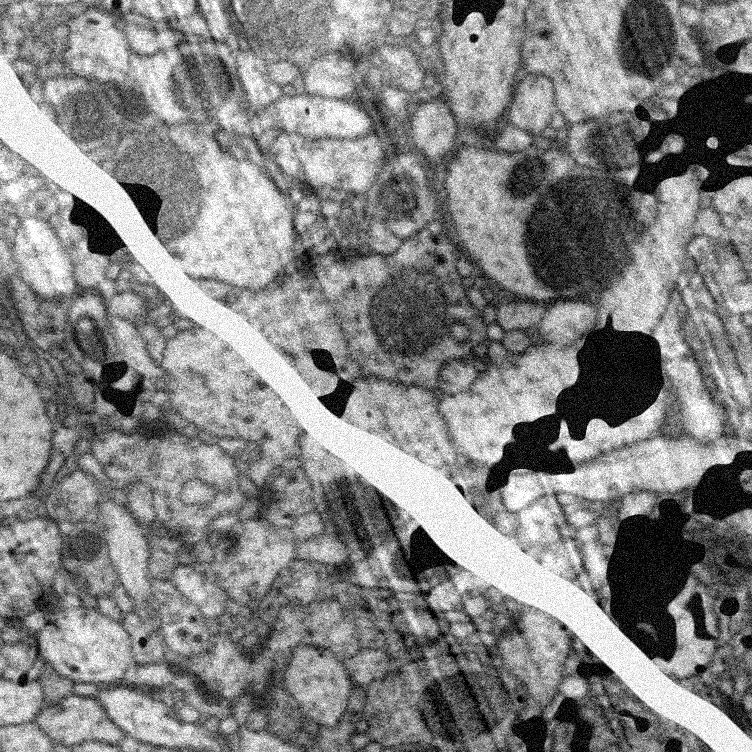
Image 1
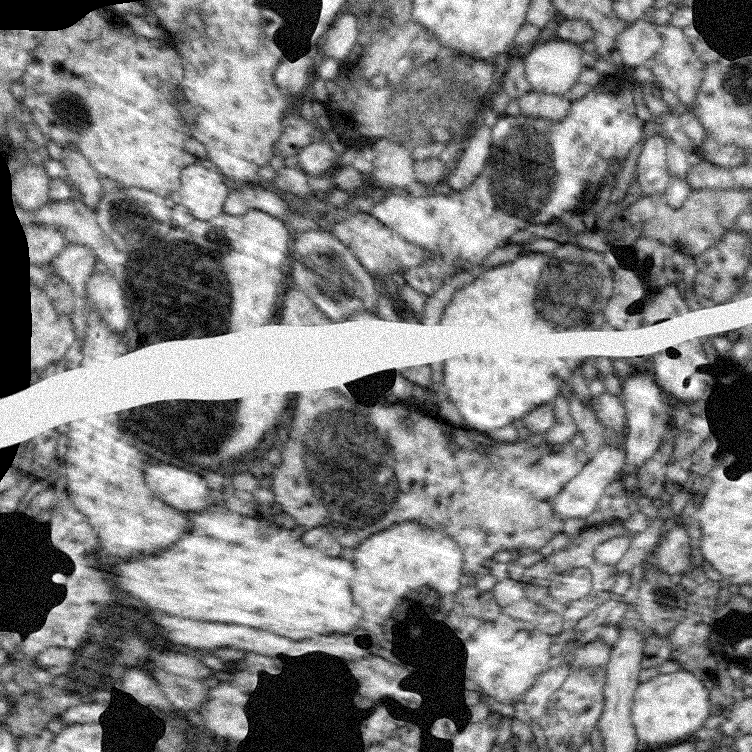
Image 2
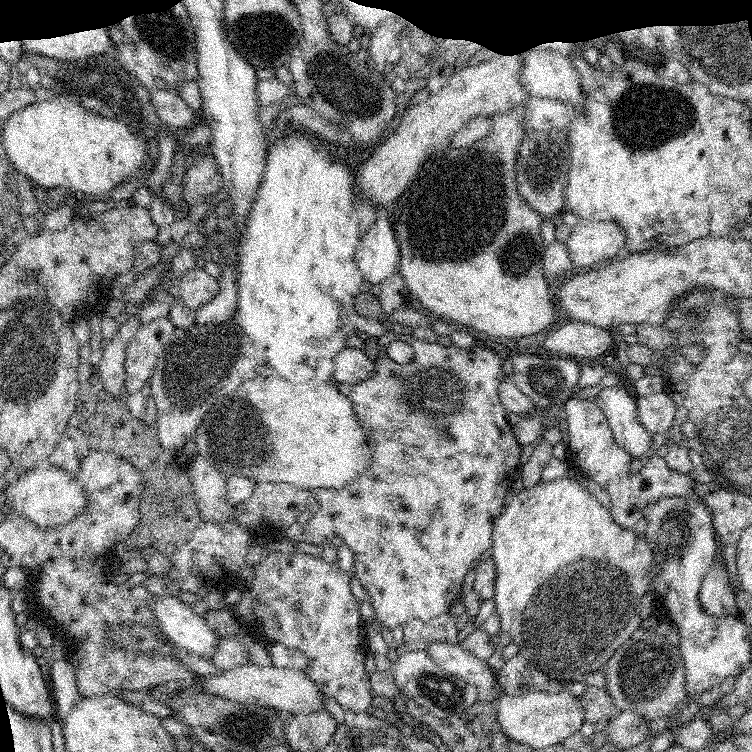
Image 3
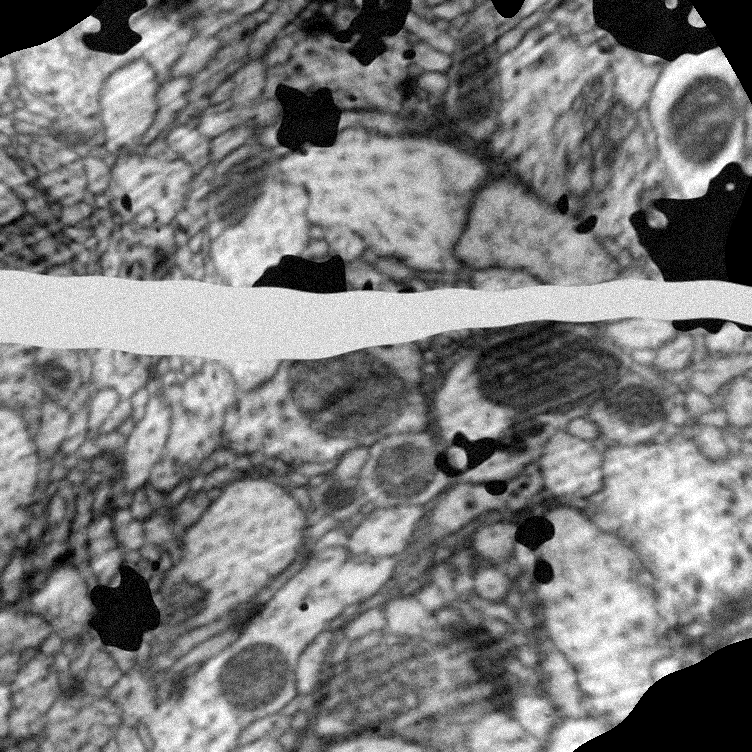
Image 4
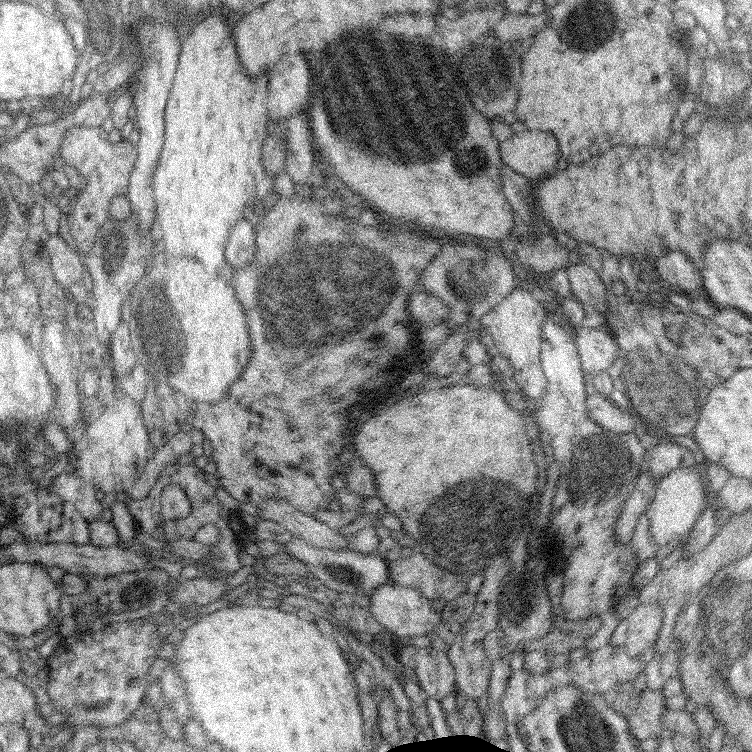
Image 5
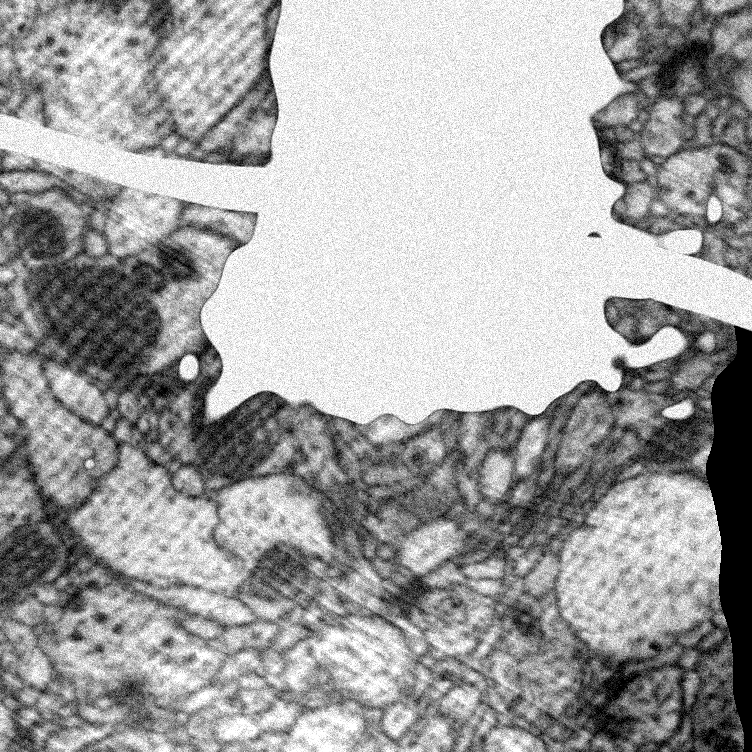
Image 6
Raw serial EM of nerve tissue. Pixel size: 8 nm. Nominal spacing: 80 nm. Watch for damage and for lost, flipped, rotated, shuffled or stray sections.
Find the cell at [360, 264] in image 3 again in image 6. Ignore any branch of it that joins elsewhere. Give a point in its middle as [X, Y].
[86, 401]

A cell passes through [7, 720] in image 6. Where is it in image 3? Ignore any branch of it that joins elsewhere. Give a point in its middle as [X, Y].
[62, 144]

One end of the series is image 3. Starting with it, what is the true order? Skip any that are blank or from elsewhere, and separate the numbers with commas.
3, 1, 5, 2, 4, 6

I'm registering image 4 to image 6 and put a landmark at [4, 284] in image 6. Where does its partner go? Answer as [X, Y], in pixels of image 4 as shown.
[635, 348]

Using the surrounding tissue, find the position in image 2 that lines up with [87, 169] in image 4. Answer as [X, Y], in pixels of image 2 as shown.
[543, 706]

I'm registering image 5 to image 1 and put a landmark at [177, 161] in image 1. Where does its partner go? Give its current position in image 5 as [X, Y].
[514, 499]

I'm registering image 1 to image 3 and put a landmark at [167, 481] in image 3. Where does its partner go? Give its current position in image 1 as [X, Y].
[326, 581]

